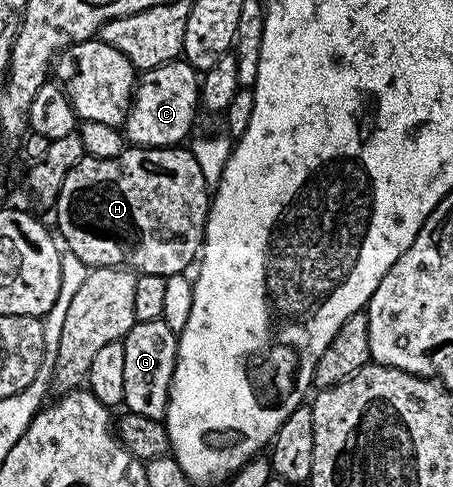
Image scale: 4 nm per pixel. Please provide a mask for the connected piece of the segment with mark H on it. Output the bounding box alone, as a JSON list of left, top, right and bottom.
[55,146,211,276]

